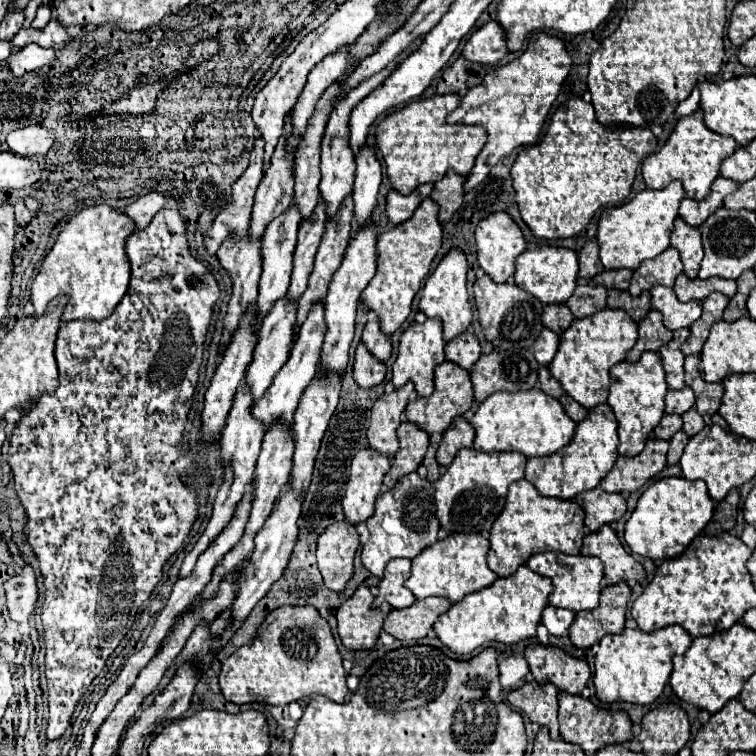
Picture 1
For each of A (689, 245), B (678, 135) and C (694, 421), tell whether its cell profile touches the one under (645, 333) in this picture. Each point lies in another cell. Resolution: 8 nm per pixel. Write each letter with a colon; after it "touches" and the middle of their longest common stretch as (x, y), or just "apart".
A: apart
B: apart
C: apart

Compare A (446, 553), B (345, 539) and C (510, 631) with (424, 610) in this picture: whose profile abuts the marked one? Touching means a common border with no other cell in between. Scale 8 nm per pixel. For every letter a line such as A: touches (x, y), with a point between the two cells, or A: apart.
A: touches (435, 596)
B: apart
C: touches (441, 615)

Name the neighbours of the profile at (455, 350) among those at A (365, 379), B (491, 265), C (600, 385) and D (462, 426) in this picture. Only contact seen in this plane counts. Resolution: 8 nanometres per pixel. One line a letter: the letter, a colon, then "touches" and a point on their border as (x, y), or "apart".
A: apart
B: apart
C: apart
D: apart

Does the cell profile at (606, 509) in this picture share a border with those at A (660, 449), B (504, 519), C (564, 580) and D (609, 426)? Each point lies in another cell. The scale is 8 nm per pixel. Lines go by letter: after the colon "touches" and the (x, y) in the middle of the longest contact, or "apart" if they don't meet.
A: touches (608, 491)
B: touches (582, 509)
C: apart
D: touches (584, 490)

